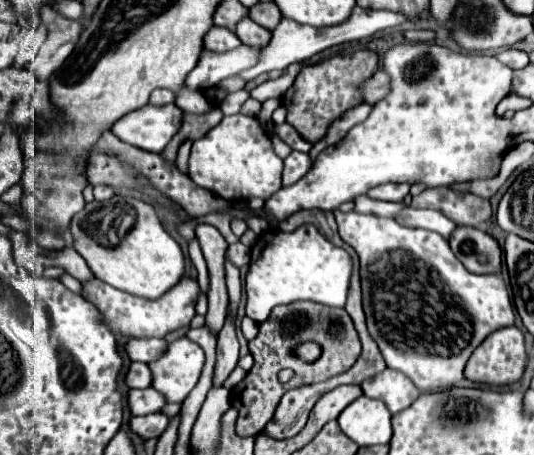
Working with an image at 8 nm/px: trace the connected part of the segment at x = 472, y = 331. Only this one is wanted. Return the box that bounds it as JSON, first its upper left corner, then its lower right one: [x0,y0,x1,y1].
[335,211,515,391]

